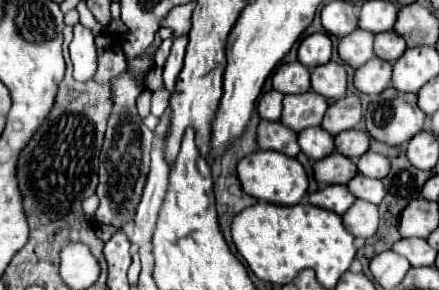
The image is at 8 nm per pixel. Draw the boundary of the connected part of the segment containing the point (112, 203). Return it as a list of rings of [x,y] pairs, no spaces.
[[[126,72],[124,76],[112,80],[112,90],[114,90],[114,110],[108,120],[106,138],[100,152],[100,184],[96,190],[96,194],[100,196],[100,206],[96,210],[96,220],[100,224],[112,224],[118,230],[122,230],[122,226],[134,218],[134,210],[140,202],[142,188],[148,176],[154,134],[138,118],[136,98],[140,94],[140,88],[136,80],[132,80],[132,74]]]

